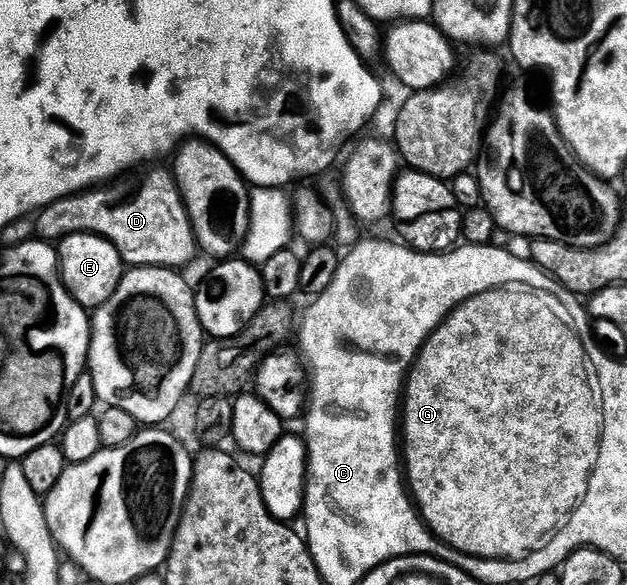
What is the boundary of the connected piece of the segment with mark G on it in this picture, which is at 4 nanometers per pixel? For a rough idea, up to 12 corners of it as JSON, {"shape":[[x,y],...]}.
{"shape":[[490,289],[419,348],[405,481],[515,557],[583,494],[599,413],[553,295]]}

